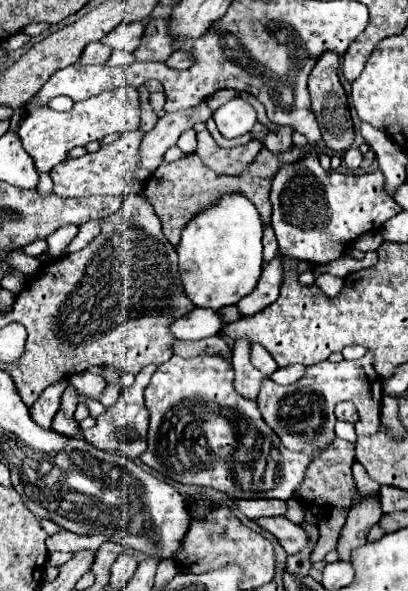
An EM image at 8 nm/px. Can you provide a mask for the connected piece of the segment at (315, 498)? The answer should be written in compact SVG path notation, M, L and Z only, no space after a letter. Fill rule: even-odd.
M337 438L319 458L315 458L311 462L311 468L307 468L307 476L303 480L303 484L299 484L299 488L295 490L295 498L299 498L301 502L311 502L315 506L327 506L329 510L351 510L351 506L363 502L369 496L377 496L379 494L361 494L357 492L353 474L351 474L351 466L355 462L355 446L347 440Z

